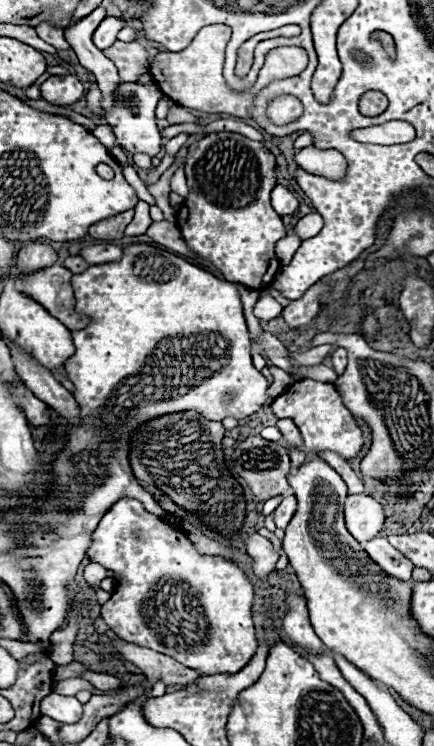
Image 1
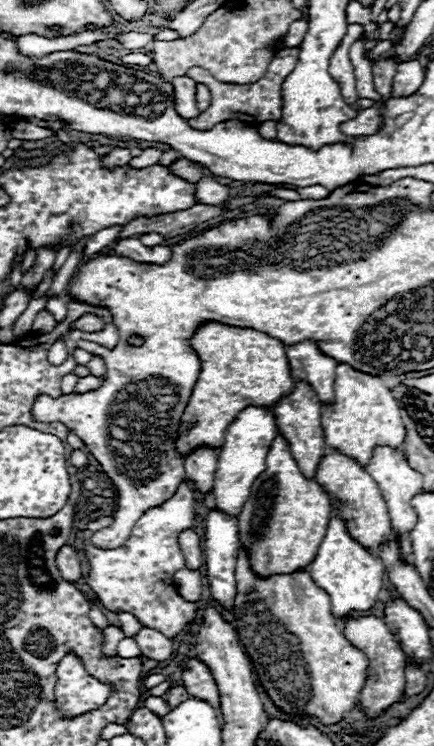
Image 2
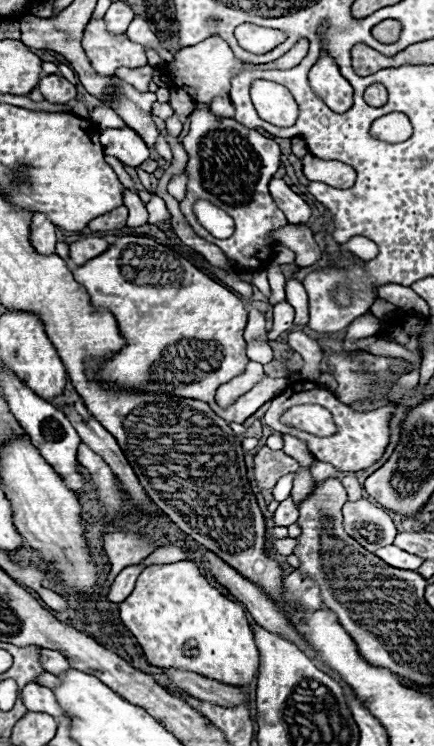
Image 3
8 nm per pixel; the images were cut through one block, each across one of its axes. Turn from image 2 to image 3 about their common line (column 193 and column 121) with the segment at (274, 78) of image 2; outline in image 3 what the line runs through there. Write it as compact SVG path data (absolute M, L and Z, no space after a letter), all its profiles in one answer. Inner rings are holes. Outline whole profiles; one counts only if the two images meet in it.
M142 66L142 68L118 68L116 76L122 76L122 80L126 80L128 84L132 84L134 88L138 88L140 92L146 92L150 80L152 80L152 72L154 68L152 66ZM106 106L94 108L90 112L90 120L96 122L100 126L100 130L106 130L106 128L122 128L122 124L124 124L124 120L118 114L114 114L110 108L106 108Z

